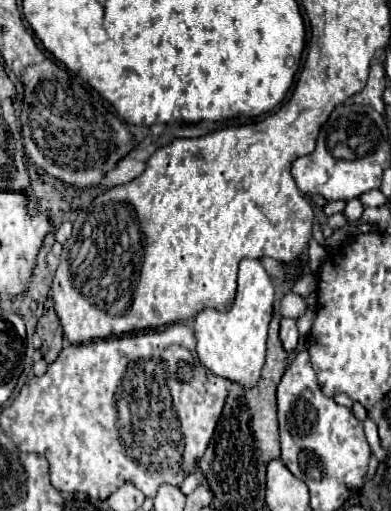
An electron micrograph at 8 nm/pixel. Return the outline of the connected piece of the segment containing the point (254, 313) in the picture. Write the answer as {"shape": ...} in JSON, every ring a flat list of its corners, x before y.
{"shape":[[241,260,239,264,239,288,235,304,229,312,217,312,213,308,195,316,197,358,215,376,237,382,243,388,253,388,259,382,259,374,265,362,265,342,269,322,273,318,273,284,259,260]]}

